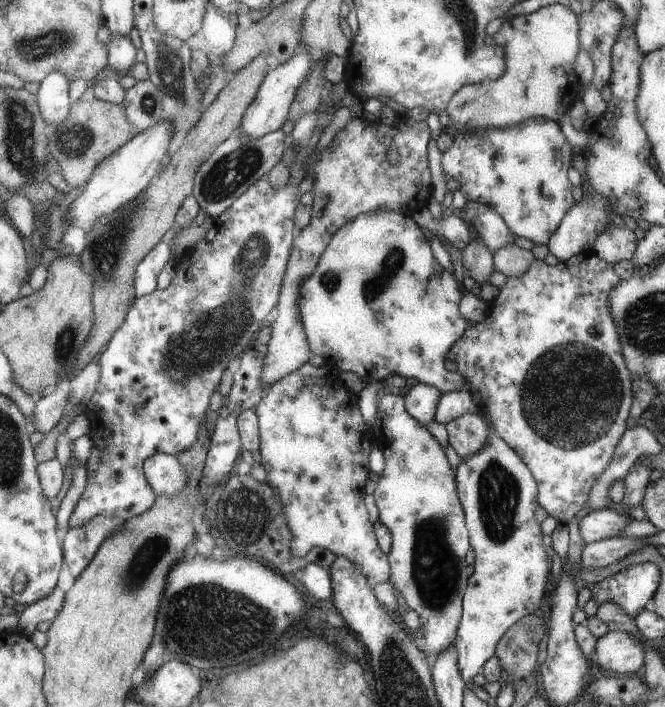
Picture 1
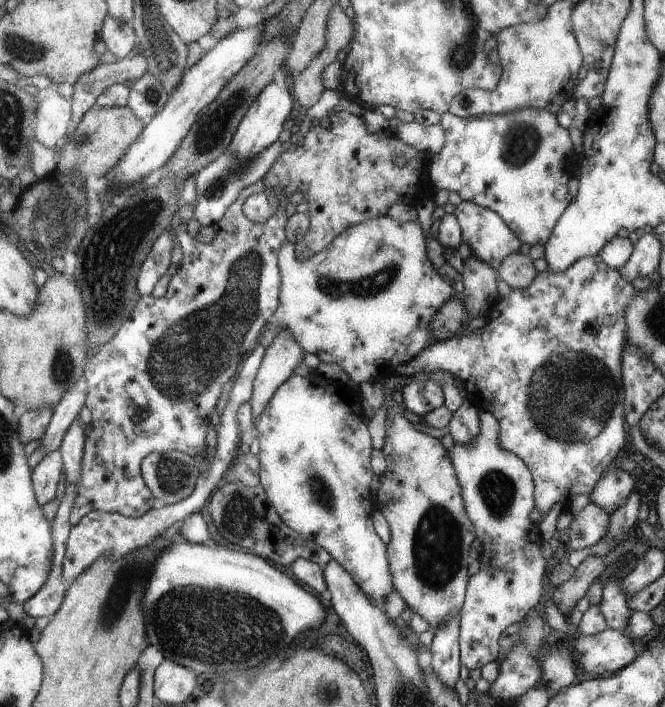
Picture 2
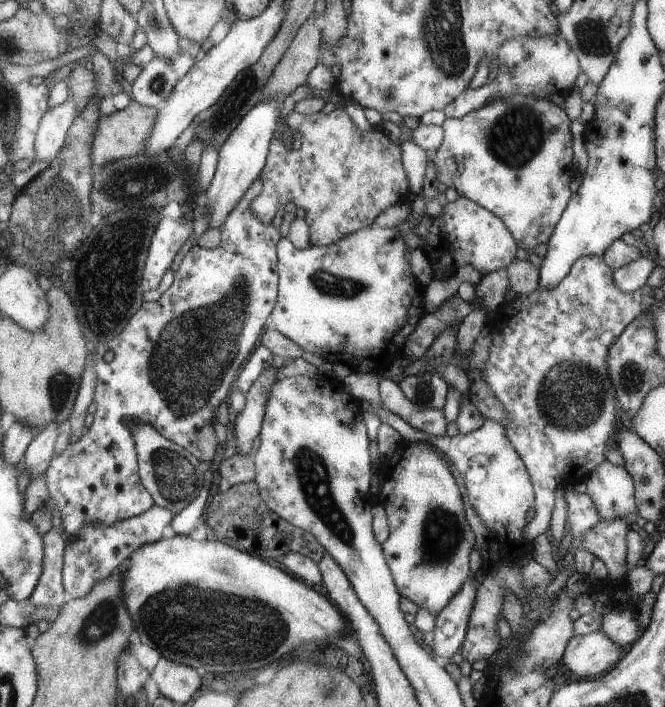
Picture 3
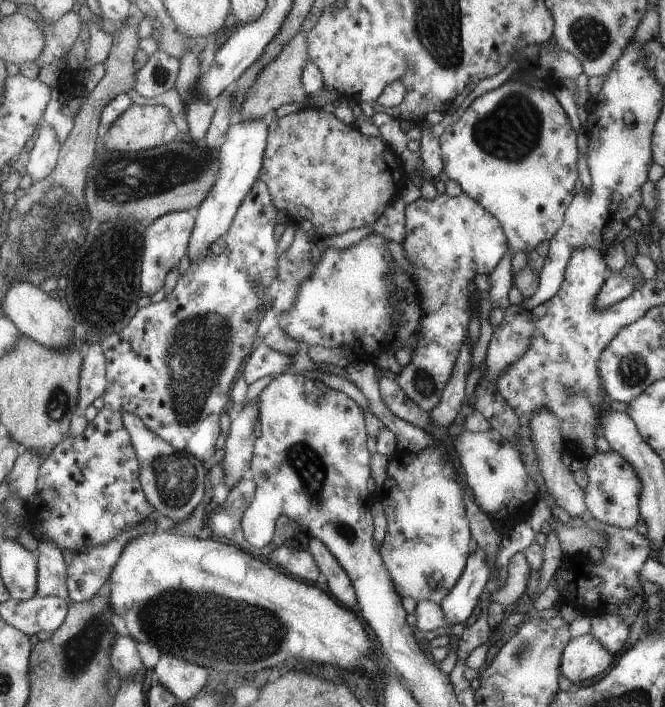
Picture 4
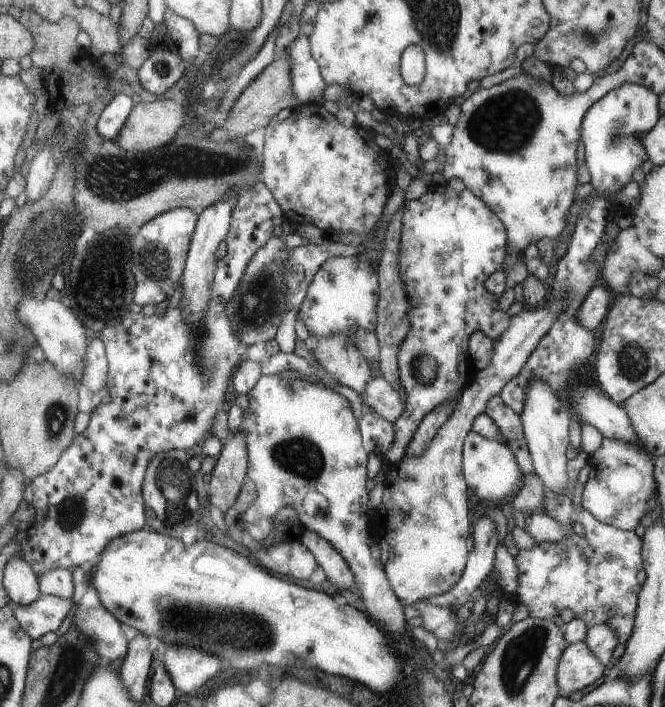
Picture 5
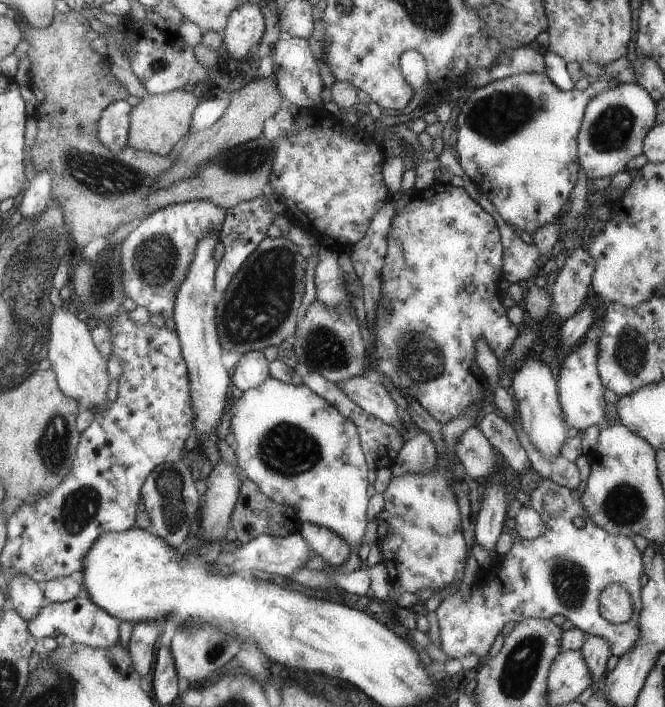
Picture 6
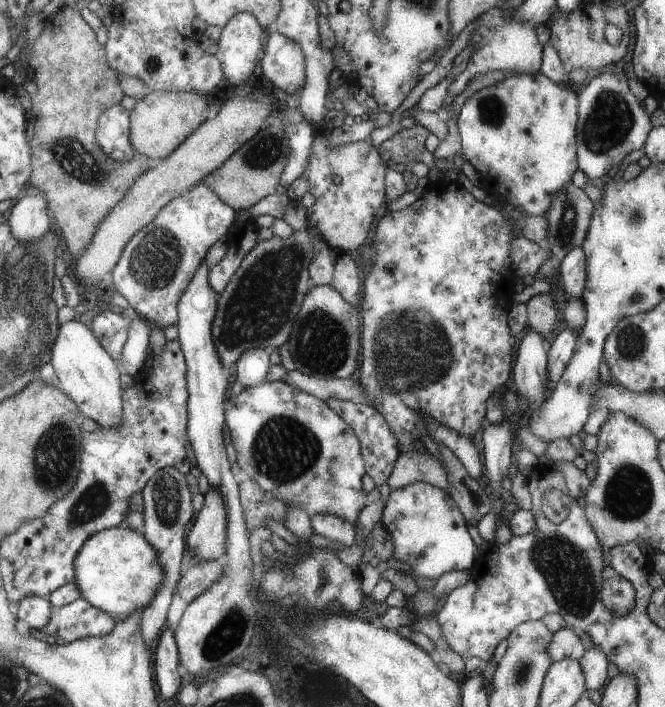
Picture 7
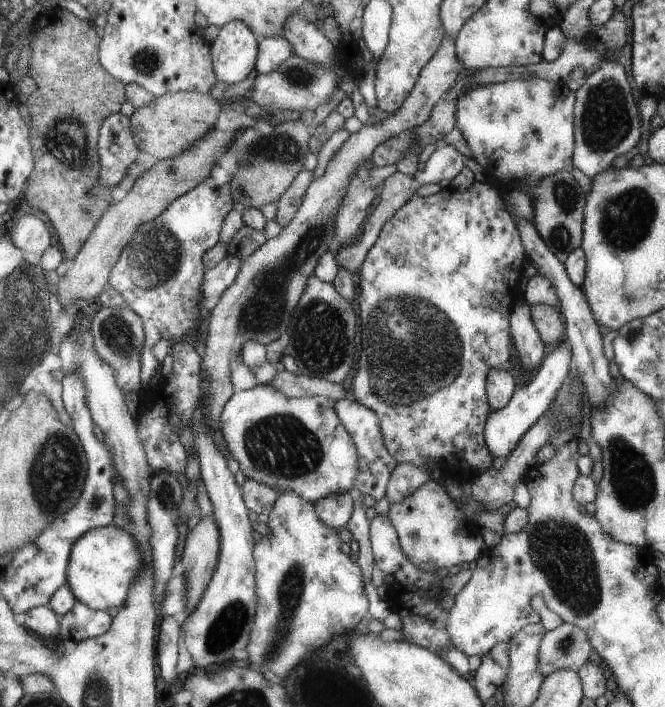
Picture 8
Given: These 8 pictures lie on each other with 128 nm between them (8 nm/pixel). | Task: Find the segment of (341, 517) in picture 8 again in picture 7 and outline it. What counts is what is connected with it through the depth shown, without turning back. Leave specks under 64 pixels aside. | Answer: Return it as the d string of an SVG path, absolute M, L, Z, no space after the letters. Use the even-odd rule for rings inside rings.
M318 514L310 517L311 528L314 534L325 537L344 547L354 543L354 525L341 520L333 514Z

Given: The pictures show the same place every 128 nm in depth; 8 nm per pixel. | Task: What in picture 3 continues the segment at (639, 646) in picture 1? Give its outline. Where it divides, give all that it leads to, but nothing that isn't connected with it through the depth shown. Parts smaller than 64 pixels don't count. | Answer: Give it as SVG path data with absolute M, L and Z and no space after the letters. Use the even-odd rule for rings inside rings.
M603 631L573 635L562 654L562 664L579 678L591 678L605 672L625 654L624 646L615 644Z

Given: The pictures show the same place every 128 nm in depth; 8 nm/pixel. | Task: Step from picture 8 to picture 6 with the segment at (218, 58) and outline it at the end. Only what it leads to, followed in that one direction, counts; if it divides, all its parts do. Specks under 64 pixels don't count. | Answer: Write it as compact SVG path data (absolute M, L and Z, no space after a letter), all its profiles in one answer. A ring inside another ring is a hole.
M247 2L239 4L230 12L227 26L223 29L222 43L233 60L247 62L251 56L251 46L259 43L263 34L263 16L261 10Z

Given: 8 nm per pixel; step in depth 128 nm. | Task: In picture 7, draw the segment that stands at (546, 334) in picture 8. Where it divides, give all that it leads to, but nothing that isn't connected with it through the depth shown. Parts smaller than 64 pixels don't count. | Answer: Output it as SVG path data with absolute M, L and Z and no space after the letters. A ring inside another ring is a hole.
M547 294L534 295L527 300L526 329L543 336L551 332L555 320L557 320L556 306Z

